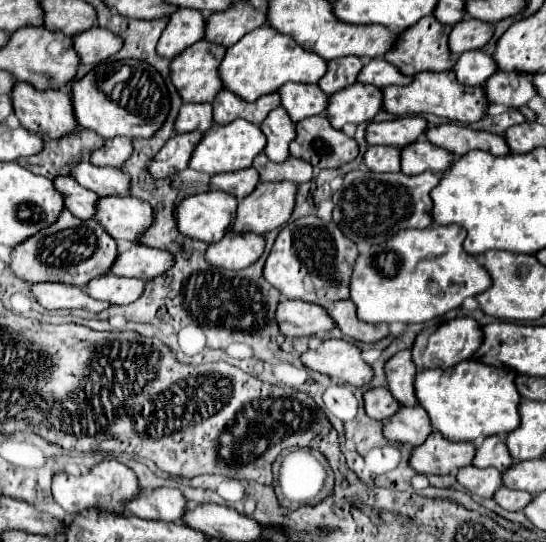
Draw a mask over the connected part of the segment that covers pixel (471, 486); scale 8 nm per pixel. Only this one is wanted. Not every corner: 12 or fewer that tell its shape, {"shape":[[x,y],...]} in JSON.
{"shape":[[463,467],[457,481],[491,499],[503,485],[499,469]]}

